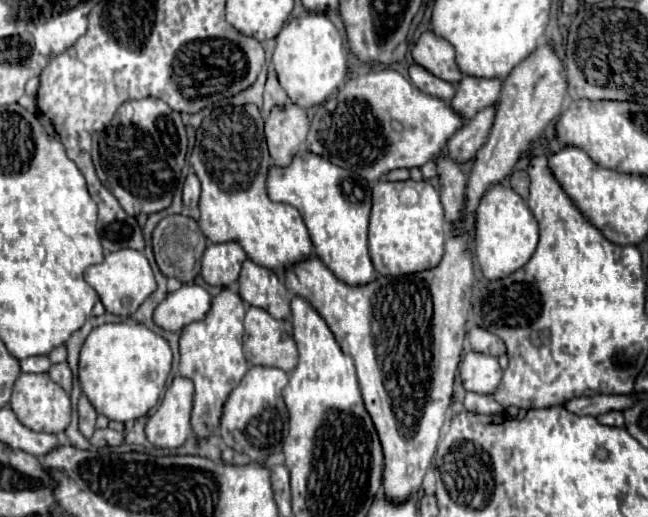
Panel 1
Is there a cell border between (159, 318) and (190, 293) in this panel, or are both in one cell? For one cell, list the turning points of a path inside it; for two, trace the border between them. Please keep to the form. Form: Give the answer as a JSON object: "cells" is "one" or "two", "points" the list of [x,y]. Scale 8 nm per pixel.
{"cells":"one","points":[[162,313]]}

